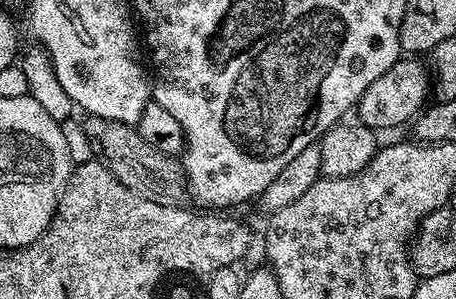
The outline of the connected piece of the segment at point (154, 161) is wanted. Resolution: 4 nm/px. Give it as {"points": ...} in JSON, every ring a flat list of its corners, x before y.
{"points":[[95,115,85,121,82,131,94,150,93,158,104,164,121,183,128,185,132,193,140,193,140,197,148,197,148,201,156,201,156,205,181,207,187,202,186,176,175,156,160,153,160,149,148,145,148,141,140,137,137,126]]}

